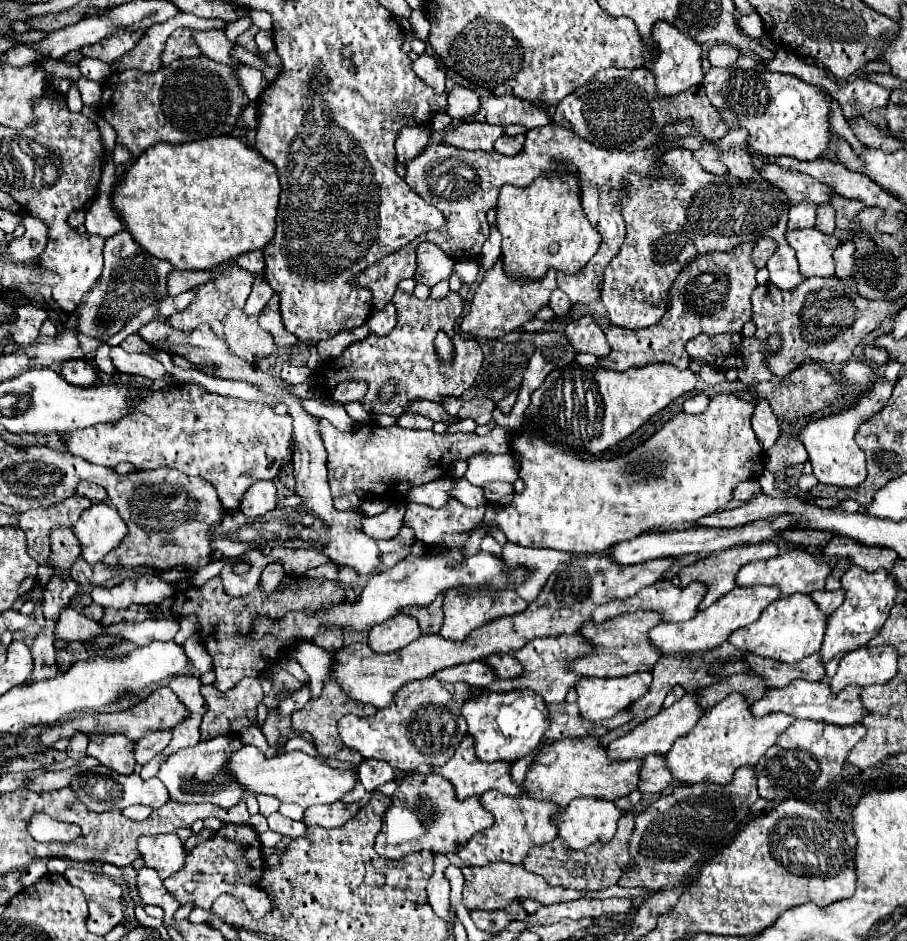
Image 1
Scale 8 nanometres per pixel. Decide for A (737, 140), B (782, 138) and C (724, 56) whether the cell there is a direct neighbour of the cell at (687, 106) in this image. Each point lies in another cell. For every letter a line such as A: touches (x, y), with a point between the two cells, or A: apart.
A: touches (721, 137)
B: touches (714, 106)
C: apart

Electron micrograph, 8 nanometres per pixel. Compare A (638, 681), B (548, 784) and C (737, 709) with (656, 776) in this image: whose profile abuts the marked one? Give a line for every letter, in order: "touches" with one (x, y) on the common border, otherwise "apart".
A: apart
B: touches (639, 774)
C: touches (668, 767)

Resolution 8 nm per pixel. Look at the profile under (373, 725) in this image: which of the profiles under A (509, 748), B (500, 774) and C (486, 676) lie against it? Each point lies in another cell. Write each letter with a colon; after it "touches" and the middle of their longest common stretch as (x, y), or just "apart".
A: touches (463, 715)
B: touches (453, 753)
C: touches (453, 682)

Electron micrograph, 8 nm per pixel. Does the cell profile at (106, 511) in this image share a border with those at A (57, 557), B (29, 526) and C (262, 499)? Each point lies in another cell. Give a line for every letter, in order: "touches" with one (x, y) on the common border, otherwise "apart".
A: touches (77, 540)
B: touches (81, 514)
C: apart

